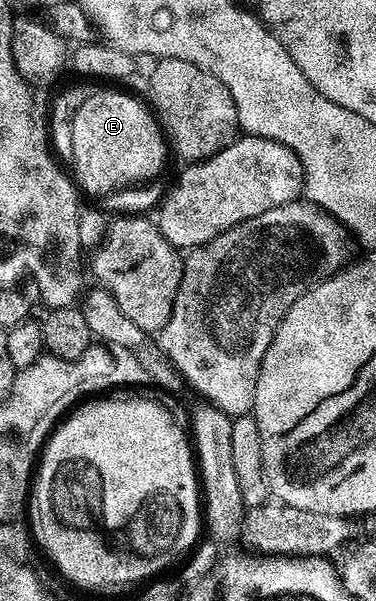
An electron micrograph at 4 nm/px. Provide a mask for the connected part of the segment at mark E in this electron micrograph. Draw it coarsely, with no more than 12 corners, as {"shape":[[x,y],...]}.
{"shape":[[98,90],[74,116],[71,172],[104,198],[160,177],[154,113]]}

